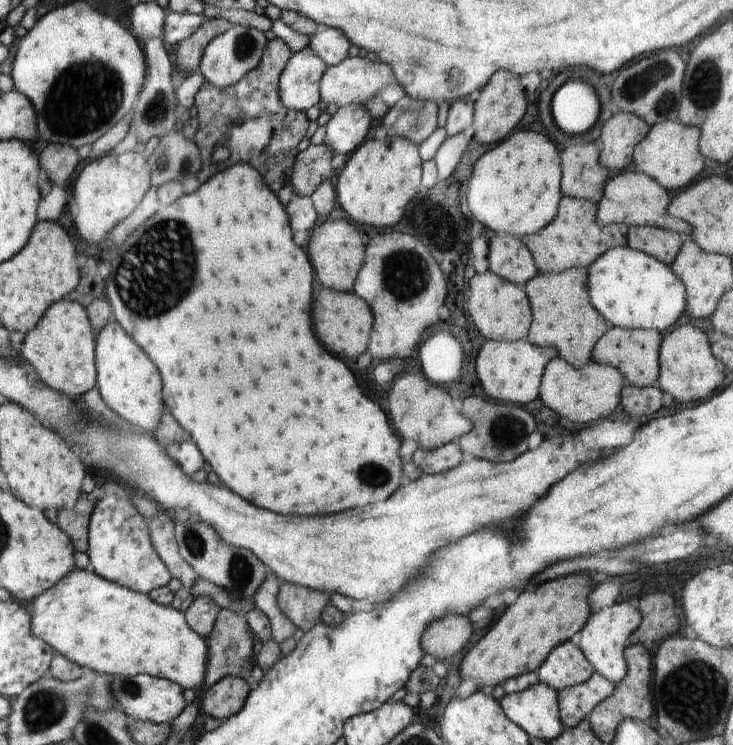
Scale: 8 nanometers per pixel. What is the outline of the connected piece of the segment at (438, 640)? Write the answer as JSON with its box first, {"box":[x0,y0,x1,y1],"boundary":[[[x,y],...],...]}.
{"box":[422,614,473,661],"boundary":[[[448,614],[440,620],[434,620],[422,634],[424,654],[447,661],[454,654],[460,653],[470,640],[473,630],[468,616]]]}

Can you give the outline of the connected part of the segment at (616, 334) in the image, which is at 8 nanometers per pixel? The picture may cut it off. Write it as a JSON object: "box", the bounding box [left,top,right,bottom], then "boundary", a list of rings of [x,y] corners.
{"box":[592,327,662,387],"boundary":[[[612,327],[606,334],[596,342],[592,353],[592,360],[616,367],[624,377],[626,383],[644,387],[658,387],[659,377],[659,352],[662,344],[662,335],[657,330],[652,329],[627,329],[622,327]]]}

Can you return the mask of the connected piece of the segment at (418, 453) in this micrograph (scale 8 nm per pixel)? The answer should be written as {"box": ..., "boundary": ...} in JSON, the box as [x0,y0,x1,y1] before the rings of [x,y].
{"box":[411,441,467,475],"boundary":[[[452,441],[434,450],[418,448],[413,453],[411,461],[420,468],[422,475],[431,475],[452,470],[460,466],[460,462],[463,462],[465,458],[467,456],[460,450],[456,441]]]}

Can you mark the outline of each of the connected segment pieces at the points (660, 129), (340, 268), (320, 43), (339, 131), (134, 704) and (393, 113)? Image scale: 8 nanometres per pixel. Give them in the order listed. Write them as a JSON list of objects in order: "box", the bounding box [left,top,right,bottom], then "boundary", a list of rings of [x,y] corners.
[{"box":[631,119,705,190],"boundary":[[[679,119],[652,125],[646,138],[635,146],[631,169],[651,176],[666,190],[685,188],[705,169],[705,156],[699,150],[700,135],[698,126],[686,126]]]},{"box":[308,218,366,292],"boundary":[[[342,218],[331,222],[322,219],[320,224],[313,226],[308,242],[308,255],[324,288],[338,292],[353,291],[356,276],[364,266],[366,244],[362,242],[361,235],[356,226]]]},{"box":[309,26,350,66],"boundary":[[[321,26],[310,38],[309,48],[324,64],[336,66],[348,58],[350,41],[337,28]]]},{"box":[325,103,373,154],"boundary":[[[350,103],[338,108],[326,123],[325,144],[335,154],[353,153],[366,138],[373,118],[366,106]]]},{"box":[110,674,186,724],"boundary":[[[137,674],[135,677],[110,676],[112,696],[129,718],[136,721],[150,721],[156,724],[170,724],[186,708],[183,688],[168,679],[156,678],[147,674]]]},{"box":[383,95,438,146],"boundary":[[[405,95],[383,116],[387,136],[401,136],[420,146],[436,130],[438,107],[435,101]]]}]

